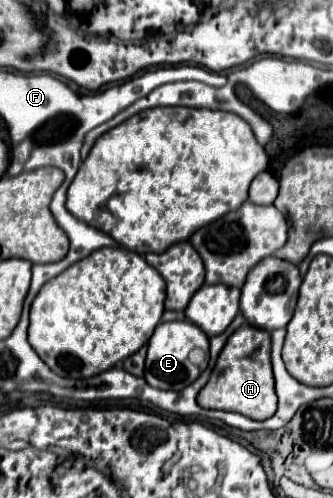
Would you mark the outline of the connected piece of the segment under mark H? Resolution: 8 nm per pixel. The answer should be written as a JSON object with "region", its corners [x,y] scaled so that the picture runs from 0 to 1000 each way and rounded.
{"region":[[[730,651],[688,675],[676,699],[664,703],[652,731],[634,747],[628,767],[592,791],[592,807],[610,819],[718,827],[754,843],[802,843],[832,823],[832,791],[814,747],[814,679],[808,667]]]}

